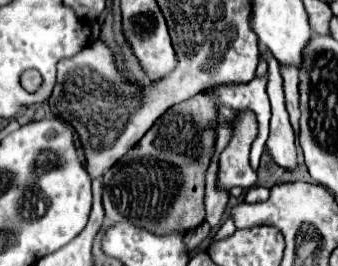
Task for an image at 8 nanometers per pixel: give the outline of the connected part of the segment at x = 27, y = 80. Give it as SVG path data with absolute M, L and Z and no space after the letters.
M27 70L27 72L23 72L23 76L21 76L21 86L23 86L25 90L29 90L29 92L35 92L41 82L33 82L33 80L39 80L39 74L33 72L33 70L31 70L31 72Z

